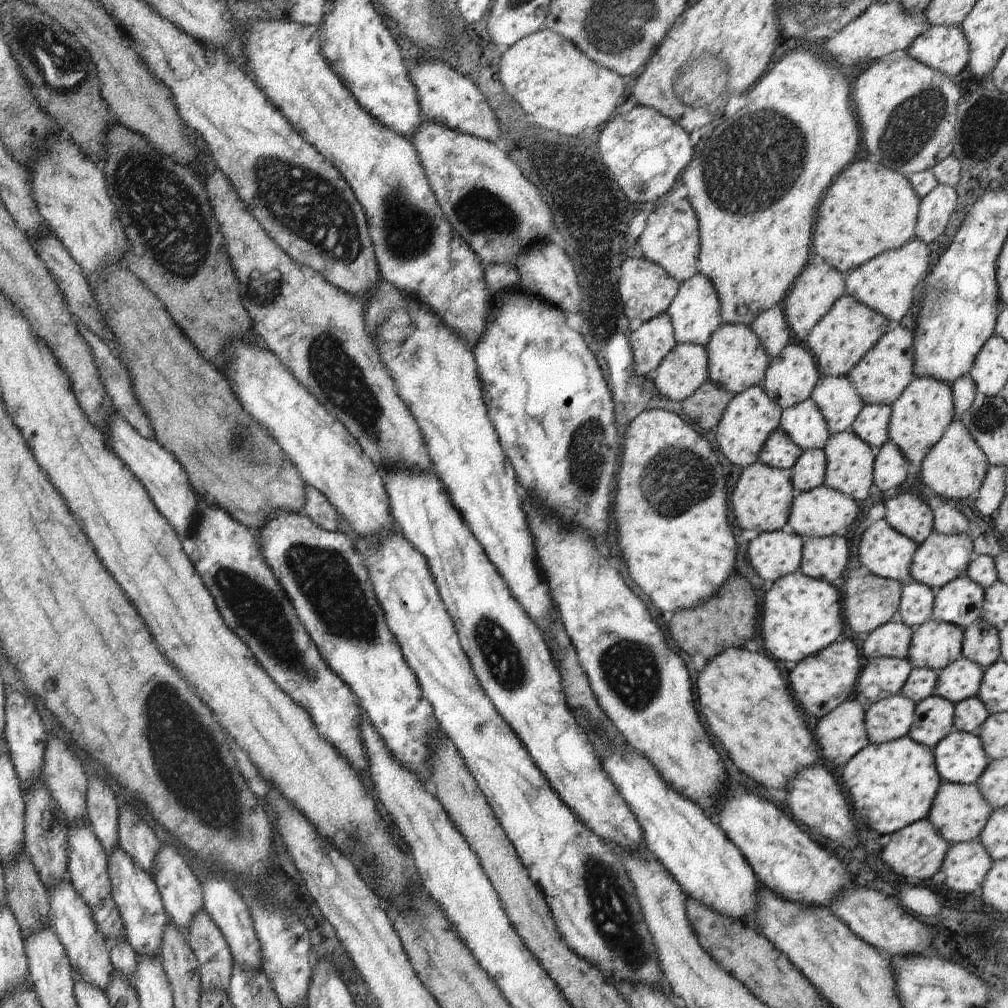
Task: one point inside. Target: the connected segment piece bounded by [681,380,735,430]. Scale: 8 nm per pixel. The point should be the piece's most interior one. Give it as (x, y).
(706, 406)

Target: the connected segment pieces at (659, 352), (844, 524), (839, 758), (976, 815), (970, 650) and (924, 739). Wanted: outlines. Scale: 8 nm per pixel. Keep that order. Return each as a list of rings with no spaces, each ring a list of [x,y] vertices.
[[[668,313],[644,321],[630,334],[634,371],[648,382],[648,373],[656,370],[662,359],[677,345]]]
[[[820,485],[806,492],[799,492],[794,497],[787,529],[803,538],[831,537],[840,530],[845,531],[848,526],[853,527],[854,522],[858,520],[858,516],[860,516],[860,508],[857,501],[840,491],[828,488],[826,485]]]
[[[854,698],[844,701],[838,708],[818,719],[813,737],[824,764],[844,766],[870,743],[863,706]]]
[[[942,781],[932,801],[927,819],[932,823],[936,832],[953,845],[978,840],[992,811],[991,806],[976,785],[961,785]]]
[[[978,620],[963,631],[963,657],[983,668],[1000,658],[999,630],[987,622]]]
[[[934,694],[916,705],[913,726],[907,734],[914,742],[933,749],[954,732],[955,704]]]

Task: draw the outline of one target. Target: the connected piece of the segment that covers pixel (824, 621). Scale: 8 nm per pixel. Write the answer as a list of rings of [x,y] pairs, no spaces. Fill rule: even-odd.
[[[799,570],[781,576],[764,594],[762,604],[762,644],[769,656],[782,662],[800,662],[835,643],[846,625],[840,596],[828,581],[815,579]]]

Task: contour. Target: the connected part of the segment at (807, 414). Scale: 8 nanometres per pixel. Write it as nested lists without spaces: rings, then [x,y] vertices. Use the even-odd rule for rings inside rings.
[[[811,398],[782,409],[779,428],[803,451],[823,449],[832,437],[822,411]]]

